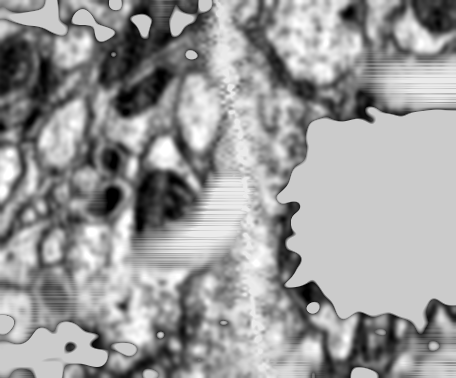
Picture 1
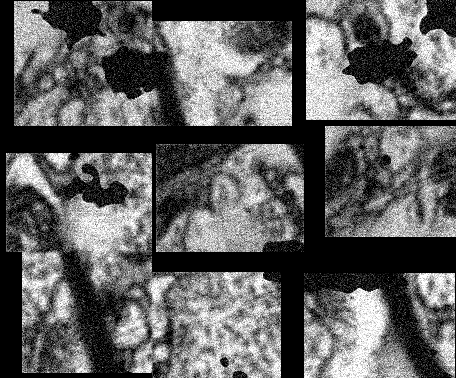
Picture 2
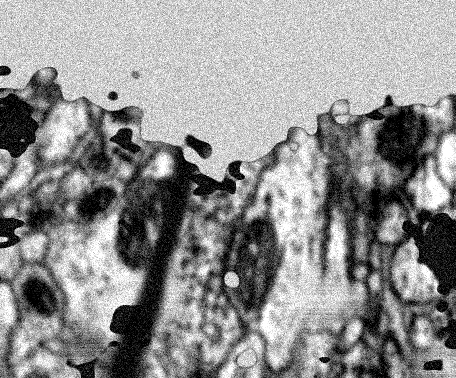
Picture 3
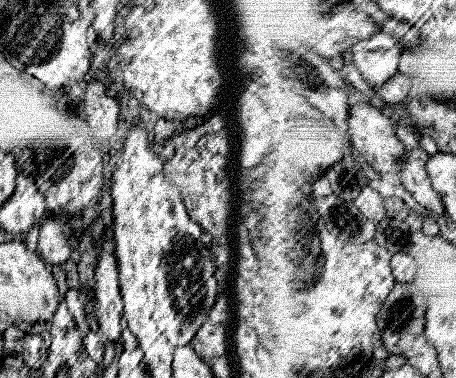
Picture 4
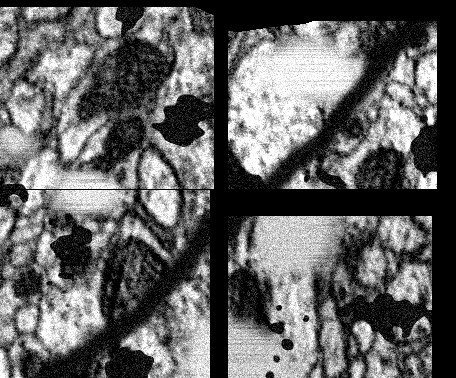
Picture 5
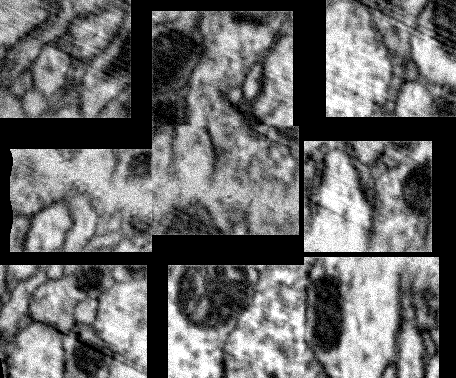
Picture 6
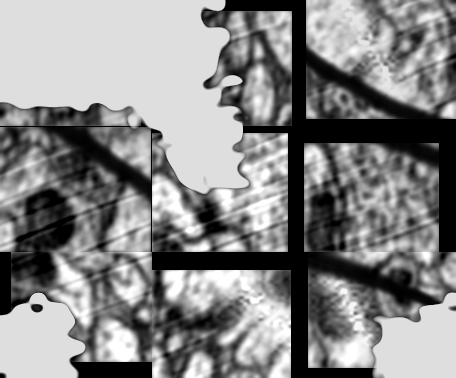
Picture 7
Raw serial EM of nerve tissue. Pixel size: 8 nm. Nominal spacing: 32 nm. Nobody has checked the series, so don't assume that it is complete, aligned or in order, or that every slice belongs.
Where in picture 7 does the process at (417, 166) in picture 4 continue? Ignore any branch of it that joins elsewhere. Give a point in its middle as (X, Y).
(449, 270)

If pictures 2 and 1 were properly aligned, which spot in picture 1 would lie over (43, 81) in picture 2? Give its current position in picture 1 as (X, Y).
(27, 213)

